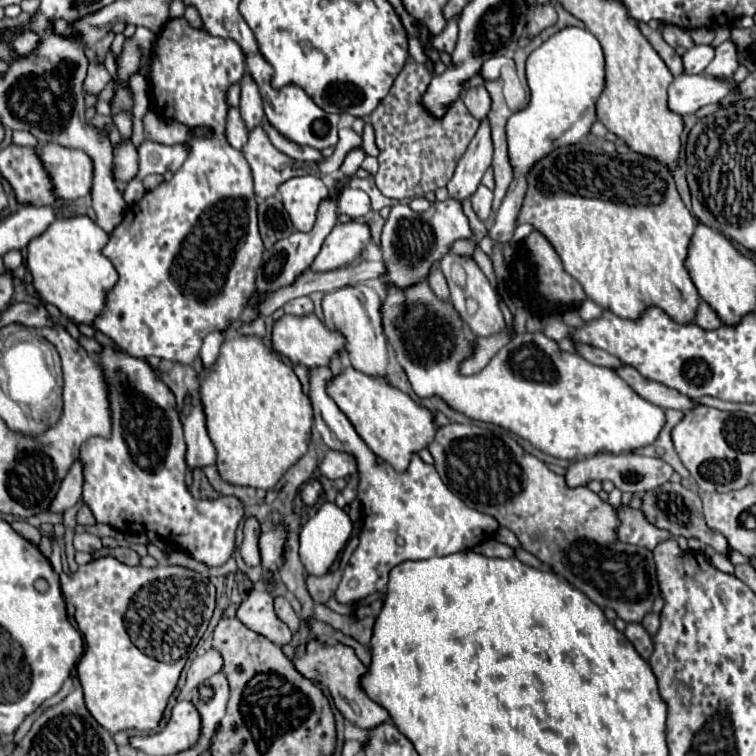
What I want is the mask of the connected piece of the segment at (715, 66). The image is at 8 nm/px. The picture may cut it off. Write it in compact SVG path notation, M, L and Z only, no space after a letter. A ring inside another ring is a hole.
M728 39L722 45L716 47L716 57L712 63L706 67L706 75L712 77L732 77L734 71L738 69L738 55L736 55L736 45Z

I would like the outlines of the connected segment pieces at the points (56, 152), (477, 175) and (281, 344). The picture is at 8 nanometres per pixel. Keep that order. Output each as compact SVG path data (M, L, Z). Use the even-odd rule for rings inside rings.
M48 143L38 151L38 155L52 179L54 195L62 199L78 199L90 193L92 159L84 151Z
M484 117L464 157L458 161L454 177L446 185L450 191L450 197L458 201L464 201L466 197L470 197L480 185L484 171L490 167L492 155L494 155L494 145L490 137L490 121L488 117Z
M282 315L272 325L270 349L280 357L290 359L292 363L298 363L304 367L318 367L318 365L328 365L334 353L344 353L344 339L342 335L328 331L326 325L316 315L302 315L302 317Z

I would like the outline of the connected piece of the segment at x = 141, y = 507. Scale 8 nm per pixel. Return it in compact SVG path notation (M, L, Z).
M102 345L102 351L98 355L98 363L102 367L106 389L108 389L108 403L110 403L110 413L112 413L112 435L108 439L104 439L104 437L90 437L80 447L78 461L82 463L82 469L84 469L84 489L82 489L84 505L88 505L92 509L92 513L108 513L108 525L114 527L114 529L120 529L124 533L146 533L148 527L150 527L150 531L154 531L158 537L162 537L164 541L172 543L180 551L190 553L196 561L202 561L202 563L212 565L212 567L224 565L232 557L232 553L234 553L234 531L238 527L238 521L244 517L244 509L242 509L242 505L240 505L240 501L236 497L218 497L214 501L200 501L200 499L194 499L190 495L190 491L186 487L186 461L184 461L186 443L184 443L184 437L182 437L182 423L180 423L180 415L178 415L172 391L164 385L164 381L156 375L156 371L144 359L130 357L124 351L118 351L118 349L112 349L108 345Z

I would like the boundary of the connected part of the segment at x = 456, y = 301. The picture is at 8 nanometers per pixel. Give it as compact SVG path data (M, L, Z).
M444 255L440 259L440 263L442 263L442 271L448 279L450 301L456 307L456 311L462 315L462 319L468 323L472 333L476 337L486 337L486 335L492 335L494 331L502 331L502 327L506 323L504 323L500 307L498 307L496 293L494 293L492 285L488 283L488 279L484 277L484 273L480 271L480 267L476 265L476 261L454 257L454 255Z

